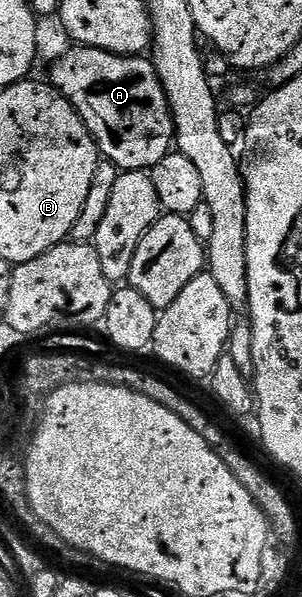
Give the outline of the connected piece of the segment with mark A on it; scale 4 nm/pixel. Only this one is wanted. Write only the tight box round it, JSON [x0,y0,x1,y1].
[49,46,175,172]

